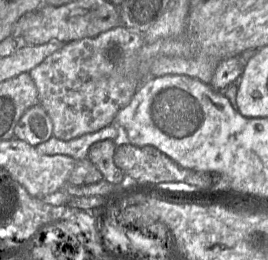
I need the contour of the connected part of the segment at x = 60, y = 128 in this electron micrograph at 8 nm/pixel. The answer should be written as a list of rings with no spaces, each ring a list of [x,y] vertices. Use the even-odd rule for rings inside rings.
[[[119,25],[95,37],[66,43],[29,72],[38,91],[38,102],[52,120],[54,137],[69,141],[96,132],[114,121],[116,114],[129,105],[141,85],[136,55],[144,43],[142,33]]]

